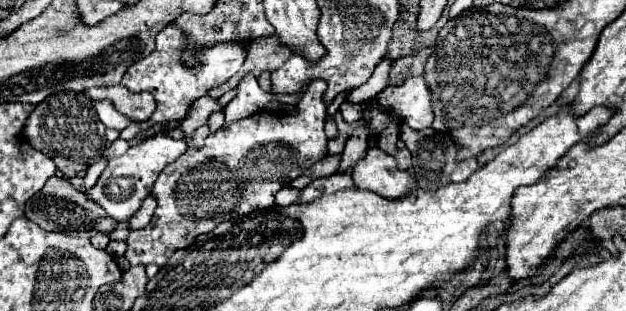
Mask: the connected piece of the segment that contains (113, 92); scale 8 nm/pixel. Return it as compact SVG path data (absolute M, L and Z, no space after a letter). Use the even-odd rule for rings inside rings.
M115 85L115 87L107 87L107 89L89 89L87 95L91 99L109 99L113 101L115 109L119 113L123 113L125 117L129 117L133 123L141 123L147 121L151 117L151 113L155 111L155 99L149 93L127 93L127 89L123 89L123 85Z

